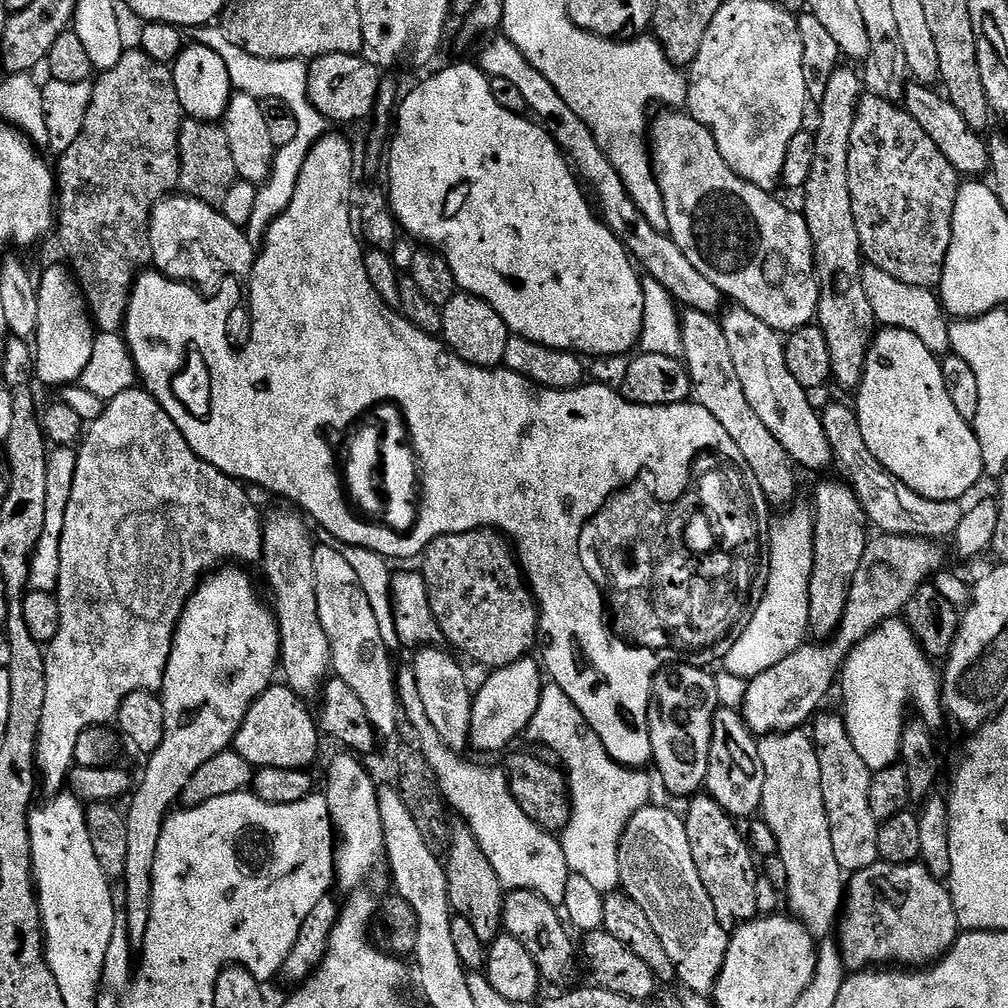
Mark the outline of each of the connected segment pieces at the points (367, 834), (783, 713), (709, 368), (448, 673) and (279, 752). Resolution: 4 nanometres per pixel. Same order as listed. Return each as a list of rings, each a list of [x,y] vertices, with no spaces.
[[[348,750],[332,760],[328,768],[328,809],[336,839],[336,874],[337,885],[345,884],[348,888],[364,888],[372,880],[372,875],[385,863],[384,831],[382,814],[378,810],[378,784],[372,781],[370,773],[364,769],[359,755]]]
[[[873,535],[866,546],[866,554],[862,554],[862,566],[858,566],[858,574],[854,574],[846,614],[836,635],[824,643],[801,644],[794,654],[748,680],[742,715],[749,730],[761,737],[803,729],[821,711],[820,703],[827,698],[832,683],[835,680],[837,683],[848,655],[856,645],[877,625],[899,617],[904,605],[914,598],[914,590],[945,567],[940,547],[937,541],[925,540],[922,536]]]
[[[685,307],[680,313],[680,329],[684,347],[682,359],[688,365],[695,403],[710,410],[710,414],[722,422],[726,434],[730,434],[736,444],[736,452],[743,454],[746,462],[750,462],[750,470],[754,470],[754,478],[758,478],[758,486],[762,486],[769,505],[773,509],[791,505],[791,500],[796,496],[797,465],[793,464],[782,448],[782,442],[778,442],[778,438],[766,430],[765,424],[750,406],[746,390],[742,390],[742,382],[738,379],[738,370],[734,370],[723,323],[702,310]]]
[[[425,646],[413,655],[416,657],[411,657],[410,663],[418,677],[419,695],[423,699],[431,724],[450,749],[463,753],[464,747],[469,747],[472,738],[470,718],[474,692],[471,687],[468,689],[468,676],[464,673],[463,666],[455,660],[457,657],[451,651],[443,652],[442,649],[440,646]]]
[[[273,683],[253,702],[234,741],[234,751],[253,766],[261,768],[311,769],[320,752],[321,729],[317,717],[304,704],[300,693],[283,683]]]

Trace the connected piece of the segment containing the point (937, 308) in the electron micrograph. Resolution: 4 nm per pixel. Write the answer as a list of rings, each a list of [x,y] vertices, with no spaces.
[[[871,266],[863,269],[860,277],[862,290],[866,290],[866,298],[870,298],[870,306],[876,315],[877,325],[884,328],[902,328],[910,330],[929,348],[936,357],[940,358],[951,349],[950,334],[948,333],[949,317],[940,303],[939,295],[931,288],[910,286],[906,282],[898,282],[886,270]]]

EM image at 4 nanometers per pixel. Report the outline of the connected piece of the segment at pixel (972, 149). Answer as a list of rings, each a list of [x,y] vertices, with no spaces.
[[[908,82],[904,86],[904,99],[902,101],[904,111],[911,114],[914,122],[926,130],[930,142],[942,150],[946,162],[956,168],[957,173],[964,178],[980,178],[989,171],[988,167],[988,145],[985,137],[979,131],[971,129],[962,118],[961,111],[948,100],[943,91],[935,92],[932,86],[924,82]]]

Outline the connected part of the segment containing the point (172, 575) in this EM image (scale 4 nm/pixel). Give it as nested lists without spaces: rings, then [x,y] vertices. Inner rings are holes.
[[[143,387],[131,388],[118,394],[118,398],[107,401],[101,416],[87,425],[78,444],[74,486],[70,489],[70,506],[66,506],[66,522],[62,526],[58,582],[54,593],[58,602],[60,629],[47,644],[44,653],[46,706],[42,706],[42,722],[36,743],[36,770],[43,783],[44,780],[48,784],[60,784],[63,780],[65,783],[66,777],[74,767],[74,745],[78,743],[82,730],[92,728],[95,724],[107,725],[122,706],[125,696],[135,692],[160,692],[176,627],[182,618],[188,600],[195,594],[200,581],[217,566],[224,566],[229,562],[239,562],[241,565],[249,566],[248,564],[254,563],[255,560],[257,563],[263,557],[264,521],[262,512],[256,509],[256,504],[248,497],[247,491],[249,489],[241,481],[233,480],[232,477],[222,474],[222,470],[210,466],[210,462],[198,458],[198,454],[194,454],[194,450],[178,430],[178,426],[174,426],[170,414],[166,414],[166,410],[162,410],[159,402]]]

